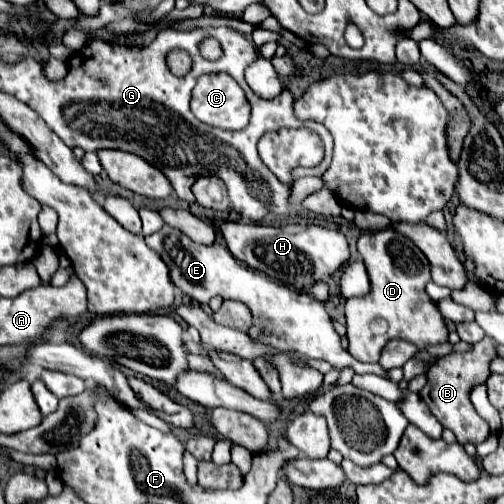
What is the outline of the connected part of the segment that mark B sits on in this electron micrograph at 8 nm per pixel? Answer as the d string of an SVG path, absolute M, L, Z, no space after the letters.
M484 336L478 344L472 346L472 350L452 352L448 356L436 360L428 370L428 382L426 382L426 388L420 396L422 396L422 400L426 400L430 412L438 418L438 422L456 434L460 444L466 444L466 442L480 444L490 434L486 420L482 416L478 416L478 412L472 408L470 392L474 386L484 384L488 380L488 376L492 374L490 362L498 354L496 348L498 348L498 342L492 340L490 336Z

